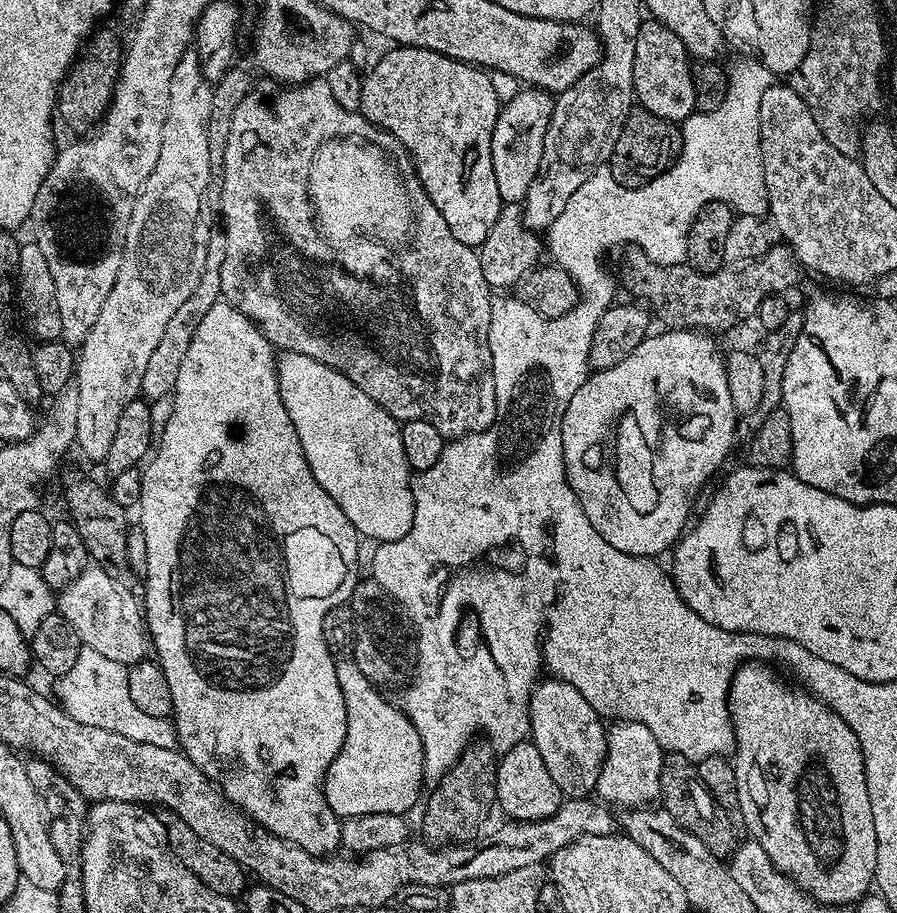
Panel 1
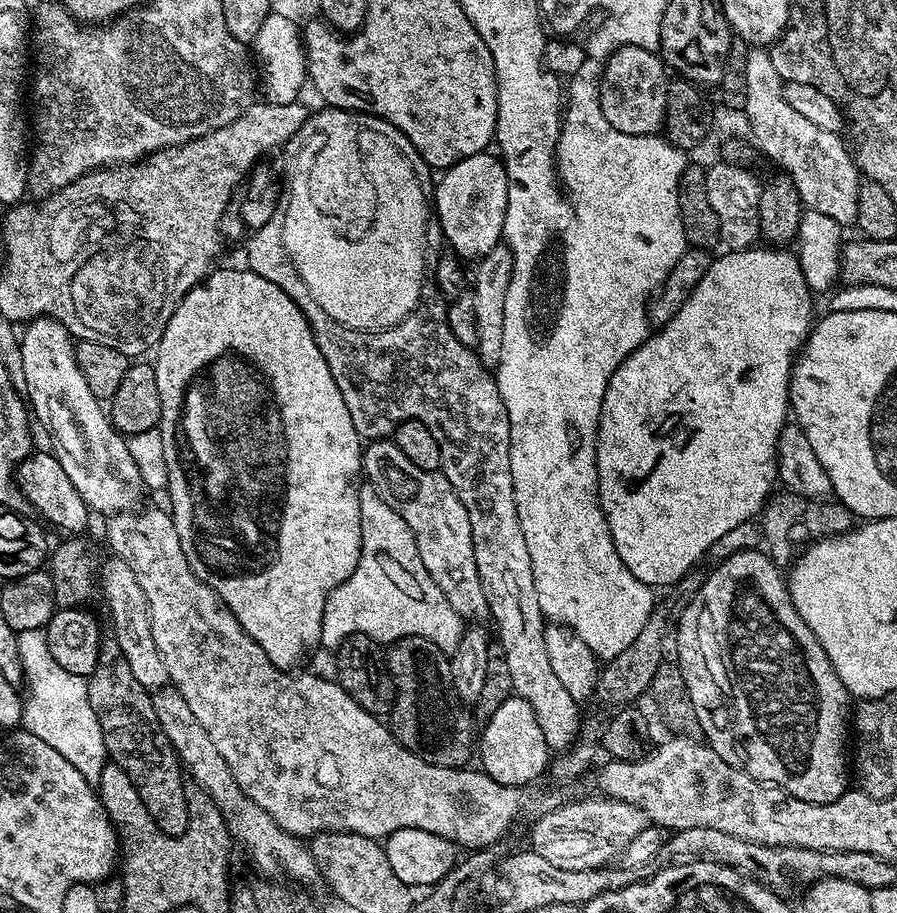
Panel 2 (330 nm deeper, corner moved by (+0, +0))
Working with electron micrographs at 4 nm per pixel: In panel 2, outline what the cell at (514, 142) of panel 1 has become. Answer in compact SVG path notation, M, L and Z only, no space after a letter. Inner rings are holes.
M485 150L470 154L470 158L462 158L451 168L443 169L441 176L444 177L434 188L434 207L440 220L440 231L444 233L447 247L464 262L476 262L490 254L504 235L508 175L503 159L490 153Z

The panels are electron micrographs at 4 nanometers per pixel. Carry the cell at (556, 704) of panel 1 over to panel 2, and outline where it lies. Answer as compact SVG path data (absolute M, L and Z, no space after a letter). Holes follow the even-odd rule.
M388 438L371 441L363 449L362 472L367 483L402 517L406 526L410 526L418 558L422 558L422 566L426 566L426 574L434 578L438 590L442 590L449 609L468 622L487 621L488 603L474 562L470 514L466 506L462 506L458 494L454 494L444 473L414 466L414 462L410 462L410 458L406 458L406 454Z

